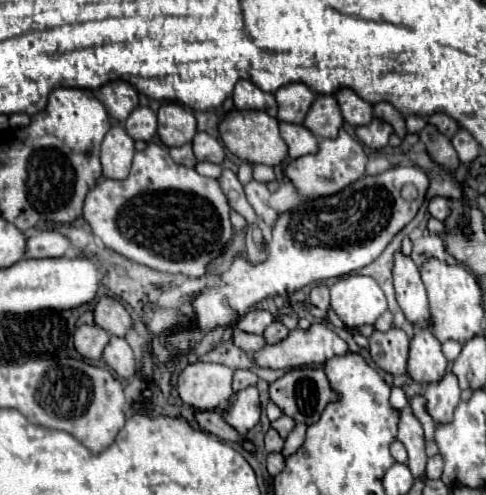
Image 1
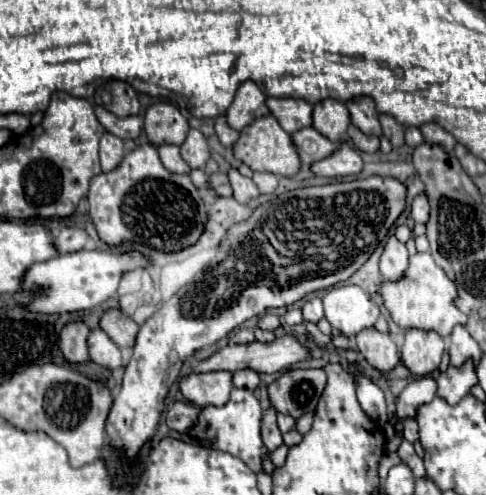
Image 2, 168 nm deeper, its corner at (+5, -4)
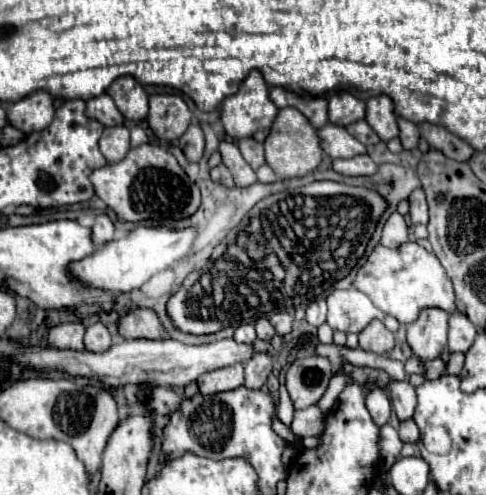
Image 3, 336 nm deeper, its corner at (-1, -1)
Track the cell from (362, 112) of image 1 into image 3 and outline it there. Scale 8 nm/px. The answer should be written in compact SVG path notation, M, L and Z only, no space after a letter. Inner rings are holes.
M374 96L366 102L366 122L374 128L374 132L380 136L380 140L388 142L398 136L398 122L394 114L394 102L386 96Z

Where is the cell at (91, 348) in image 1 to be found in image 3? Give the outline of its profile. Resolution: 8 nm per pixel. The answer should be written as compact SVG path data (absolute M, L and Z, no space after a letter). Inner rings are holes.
M68 322L50 328L48 344L52 348L68 348L68 350L82 350L84 348L84 326L82 322Z

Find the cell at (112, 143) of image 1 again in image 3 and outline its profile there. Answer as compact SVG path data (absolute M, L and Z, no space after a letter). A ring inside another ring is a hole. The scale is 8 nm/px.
M126 126L104 128L100 138L100 150L108 162L120 162L130 150L130 132Z

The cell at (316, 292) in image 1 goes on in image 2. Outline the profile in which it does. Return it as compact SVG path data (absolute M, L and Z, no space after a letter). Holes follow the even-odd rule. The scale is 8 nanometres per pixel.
M312 297L304 303L302 307L302 313L304 313L304 321L312 321L312 323L318 323L322 317L324 317L324 311L322 311L322 299L320 297Z

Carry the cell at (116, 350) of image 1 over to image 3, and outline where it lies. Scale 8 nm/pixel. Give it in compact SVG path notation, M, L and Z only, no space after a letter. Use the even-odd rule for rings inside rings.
M102 322L90 324L84 334L84 346L90 352L106 352L112 346L112 336Z

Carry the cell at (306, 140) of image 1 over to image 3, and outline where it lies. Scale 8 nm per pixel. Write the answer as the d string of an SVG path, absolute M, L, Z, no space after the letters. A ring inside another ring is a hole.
M326 124L324 128L318 130L322 138L322 148L330 158L352 158L358 154L366 154L366 146L358 142L344 126L336 124Z

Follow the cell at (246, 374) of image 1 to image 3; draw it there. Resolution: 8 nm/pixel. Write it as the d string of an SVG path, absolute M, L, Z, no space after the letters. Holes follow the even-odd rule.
M256 352L250 360L244 362L244 370L246 370L246 388L262 388L266 384L268 374L272 372L272 356L266 352Z

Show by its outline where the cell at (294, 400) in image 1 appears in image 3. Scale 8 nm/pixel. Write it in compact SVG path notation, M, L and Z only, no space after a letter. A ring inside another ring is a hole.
M318 354L296 358L286 370L286 388L294 402L294 408L308 408L316 404L328 388L332 376L332 364Z

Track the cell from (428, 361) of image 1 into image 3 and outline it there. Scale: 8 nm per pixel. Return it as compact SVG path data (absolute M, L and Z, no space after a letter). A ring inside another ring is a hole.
M426 308L416 322L408 324L408 342L422 360L434 360L446 348L446 330L450 314L438 308Z

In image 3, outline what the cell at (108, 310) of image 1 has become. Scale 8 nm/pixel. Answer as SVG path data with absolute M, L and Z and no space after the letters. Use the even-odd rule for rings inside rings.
M140 308L128 312L124 318L120 318L118 330L124 338L150 338L158 340L164 334L164 326L154 310Z

